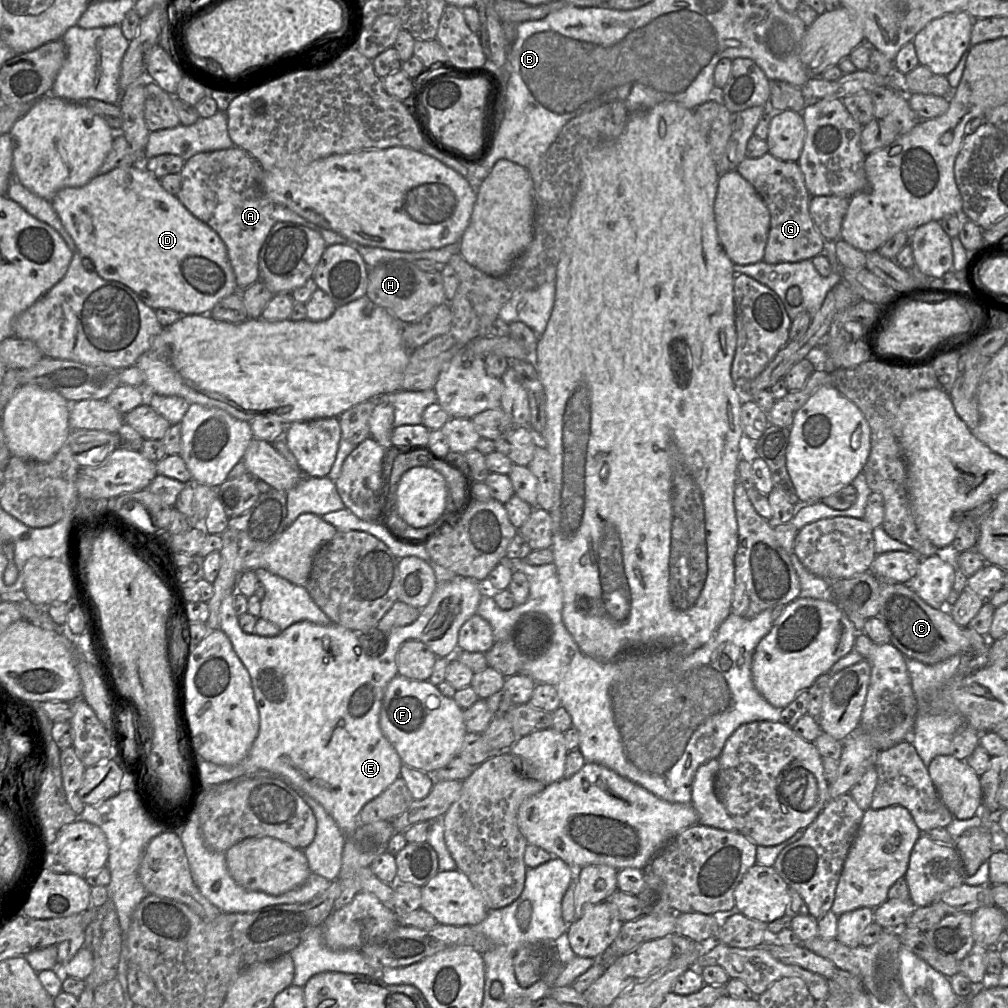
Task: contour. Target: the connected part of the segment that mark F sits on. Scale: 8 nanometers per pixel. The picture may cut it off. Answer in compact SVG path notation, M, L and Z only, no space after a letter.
M398 674L385 688L379 724L404 765L433 773L458 756L467 734L463 710L428 680L411 680Z

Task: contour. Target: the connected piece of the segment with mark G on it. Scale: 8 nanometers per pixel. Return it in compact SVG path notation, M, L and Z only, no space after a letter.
M767 152L759 158L746 157L737 166L736 171L753 185L770 212L770 228L768 240L764 249L764 262L768 264L798 262L812 259L819 254L824 254L826 241L816 229L809 213L809 201L811 195L805 186L803 173L797 162L783 161Z

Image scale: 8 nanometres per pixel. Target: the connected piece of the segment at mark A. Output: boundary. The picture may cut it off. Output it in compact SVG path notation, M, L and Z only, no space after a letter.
M239 147L201 152L185 160L179 172L181 188L177 199L224 242L238 291L259 278L259 252L276 223L275 204L262 189L263 168L257 159Z

